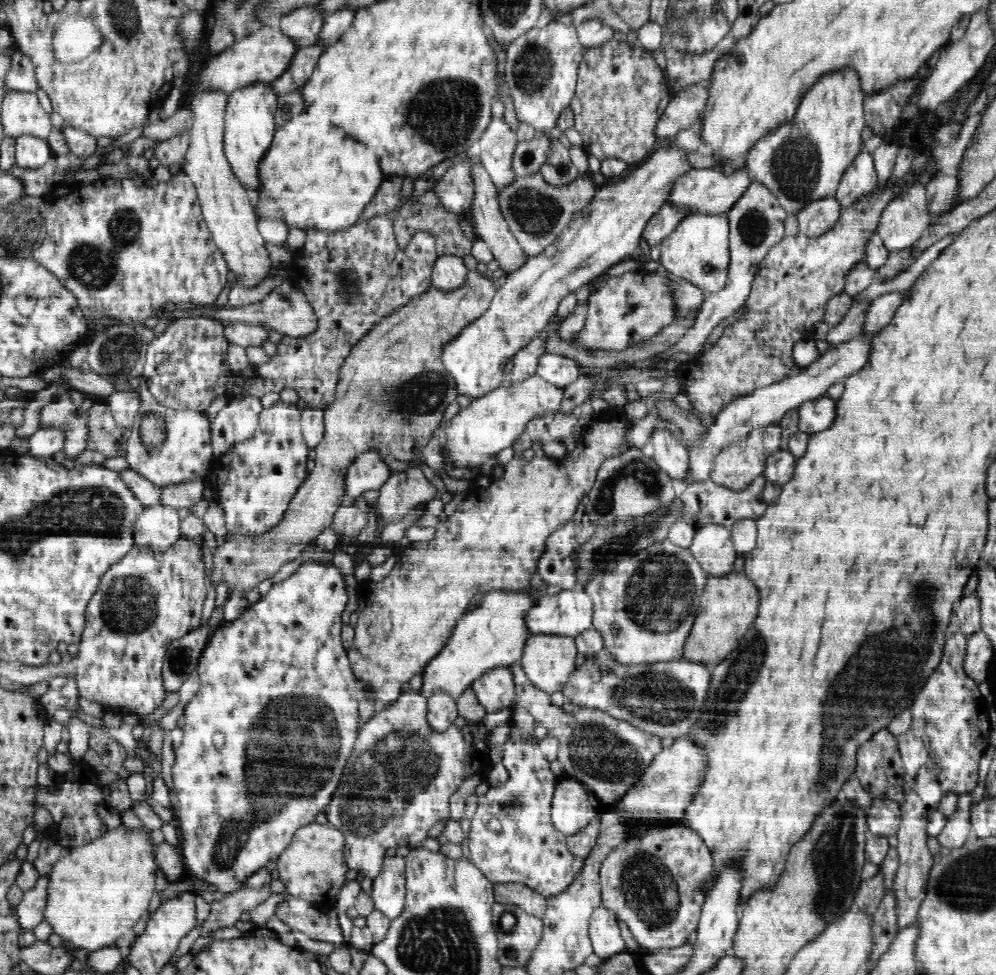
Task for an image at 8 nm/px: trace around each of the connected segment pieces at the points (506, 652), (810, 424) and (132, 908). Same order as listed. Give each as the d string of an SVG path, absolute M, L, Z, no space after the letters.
M497 589L479 597L478 606L458 618L443 651L428 664L418 694L428 700L437 691L446 691L450 697L458 699L488 671L520 662L524 645L532 635L527 628L526 614L537 604L524 591Z
M828 395L802 403L798 410L798 428L808 434L826 430L836 418L836 401Z
M120 824L116 828L107 829L96 840L89 841L88 844L81 845L62 854L60 860L55 864L52 872L49 874L50 883L47 884L47 906L44 911L44 920L50 923L53 934L57 934L63 939L64 945L77 949L82 948L82 950L95 951L104 947L112 947L116 940L131 934L136 922L152 906L151 900L155 894L156 869L158 868L158 864L155 860L155 844L150 837L150 833L151 830L144 826L142 828L126 828Z

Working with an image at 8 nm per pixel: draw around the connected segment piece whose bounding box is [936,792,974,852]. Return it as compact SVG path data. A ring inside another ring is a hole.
M971 792L959 796L956 810L947 818L943 831L936 835L936 840L943 848L943 852L960 848L972 833L970 824L970 807L974 804Z

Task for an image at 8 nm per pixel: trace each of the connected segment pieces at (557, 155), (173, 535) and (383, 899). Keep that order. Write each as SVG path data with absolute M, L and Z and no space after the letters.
M552 138L549 141L548 158L541 171L546 183L554 187L570 185L580 176L576 165L571 161L570 151L564 139Z
M166 505L145 507L134 524L135 546L164 552L181 538L178 509Z
M393 858L386 860L383 864L381 873L373 878L373 885L371 890L371 897L376 910L385 914L390 920L394 920L397 916L402 914L405 902L405 861L401 858Z

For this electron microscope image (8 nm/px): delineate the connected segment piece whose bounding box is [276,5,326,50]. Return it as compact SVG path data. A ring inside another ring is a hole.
M315 5L302 6L284 14L276 23L284 33L287 33L287 36L296 41L299 50L317 44L325 18L325 12L319 12Z

